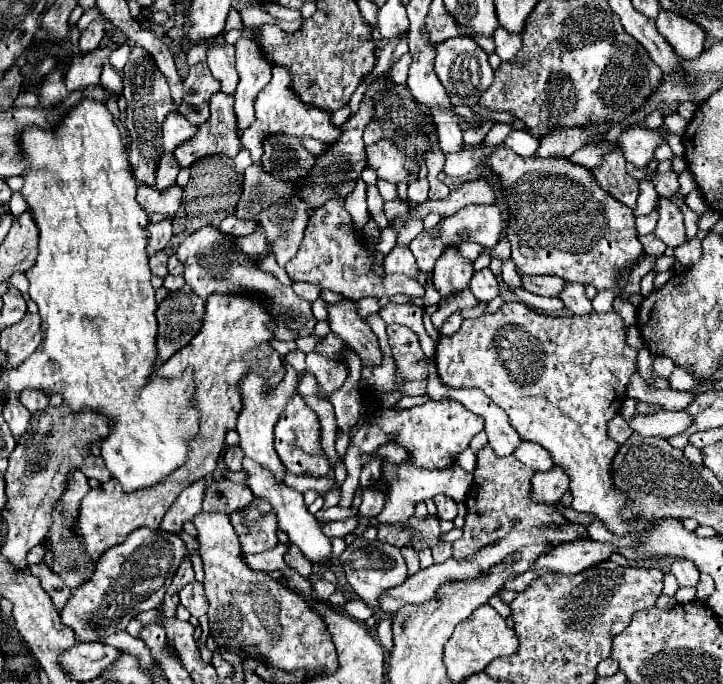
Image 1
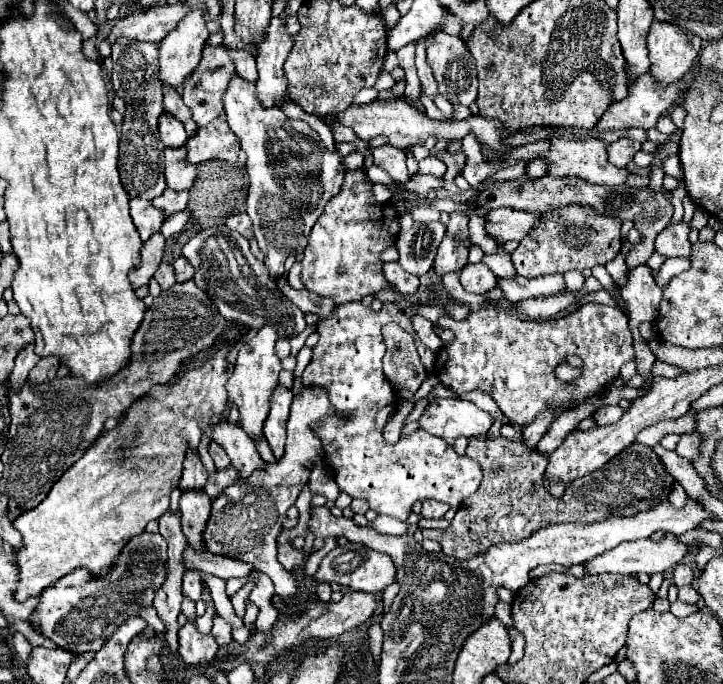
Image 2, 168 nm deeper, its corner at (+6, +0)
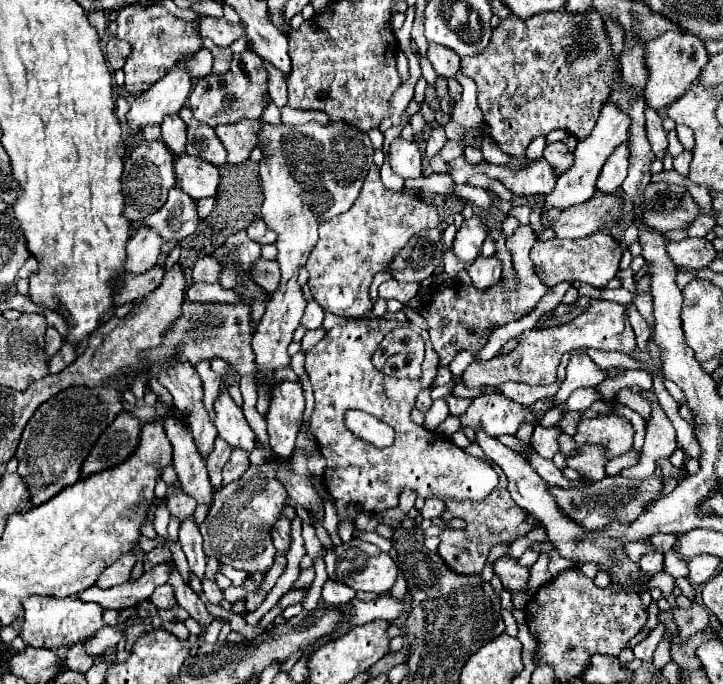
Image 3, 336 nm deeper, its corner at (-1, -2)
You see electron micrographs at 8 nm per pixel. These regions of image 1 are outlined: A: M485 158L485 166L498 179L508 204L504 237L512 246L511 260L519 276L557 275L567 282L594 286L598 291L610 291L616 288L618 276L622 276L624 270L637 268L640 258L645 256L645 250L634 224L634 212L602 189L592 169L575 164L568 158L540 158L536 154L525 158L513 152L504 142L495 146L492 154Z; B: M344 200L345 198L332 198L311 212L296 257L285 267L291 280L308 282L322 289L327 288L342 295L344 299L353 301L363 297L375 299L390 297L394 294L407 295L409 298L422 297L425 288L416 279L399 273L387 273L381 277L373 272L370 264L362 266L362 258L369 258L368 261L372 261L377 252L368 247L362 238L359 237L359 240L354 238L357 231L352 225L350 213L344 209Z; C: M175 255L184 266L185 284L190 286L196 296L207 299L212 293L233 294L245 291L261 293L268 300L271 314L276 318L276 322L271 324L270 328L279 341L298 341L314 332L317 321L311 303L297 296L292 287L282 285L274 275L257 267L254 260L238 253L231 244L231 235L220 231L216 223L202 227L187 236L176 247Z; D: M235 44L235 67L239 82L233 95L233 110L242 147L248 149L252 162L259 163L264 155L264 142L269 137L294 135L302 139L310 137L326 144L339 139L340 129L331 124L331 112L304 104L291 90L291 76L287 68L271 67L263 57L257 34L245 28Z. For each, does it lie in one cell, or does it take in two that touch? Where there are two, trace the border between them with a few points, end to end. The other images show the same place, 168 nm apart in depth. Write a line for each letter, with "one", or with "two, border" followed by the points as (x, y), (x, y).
A: one
B: one
C: one
D: two, border (271, 67), (270, 78), (255, 96), (254, 119), (241, 135)

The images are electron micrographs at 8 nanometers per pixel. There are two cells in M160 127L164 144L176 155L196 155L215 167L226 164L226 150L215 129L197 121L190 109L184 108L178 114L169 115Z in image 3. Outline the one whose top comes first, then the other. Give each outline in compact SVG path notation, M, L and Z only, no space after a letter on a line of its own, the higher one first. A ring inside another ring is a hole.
M184 108L178 112L187 125L188 142L186 154L204 158L215 167L226 164L226 150L215 133L215 129L194 118L190 109Z
M178 114L169 115L160 124L162 140L176 155L184 154L187 147L187 125Z

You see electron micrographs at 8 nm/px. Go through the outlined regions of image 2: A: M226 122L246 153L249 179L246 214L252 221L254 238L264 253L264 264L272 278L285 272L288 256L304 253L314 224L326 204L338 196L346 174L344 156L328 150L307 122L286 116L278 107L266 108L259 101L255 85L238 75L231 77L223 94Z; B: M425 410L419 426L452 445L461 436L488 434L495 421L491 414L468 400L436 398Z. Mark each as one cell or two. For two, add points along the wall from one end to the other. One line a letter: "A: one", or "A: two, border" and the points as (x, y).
A: one
B: one

